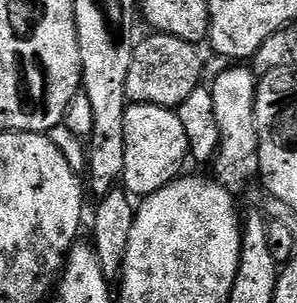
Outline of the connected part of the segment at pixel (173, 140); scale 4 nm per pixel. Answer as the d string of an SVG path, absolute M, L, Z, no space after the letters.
M128 104L125 111L125 167L121 185L132 198L142 199L153 195L153 191L161 191L161 187L165 187L184 172L183 164L188 164L188 161L185 127L176 110L152 105Z

